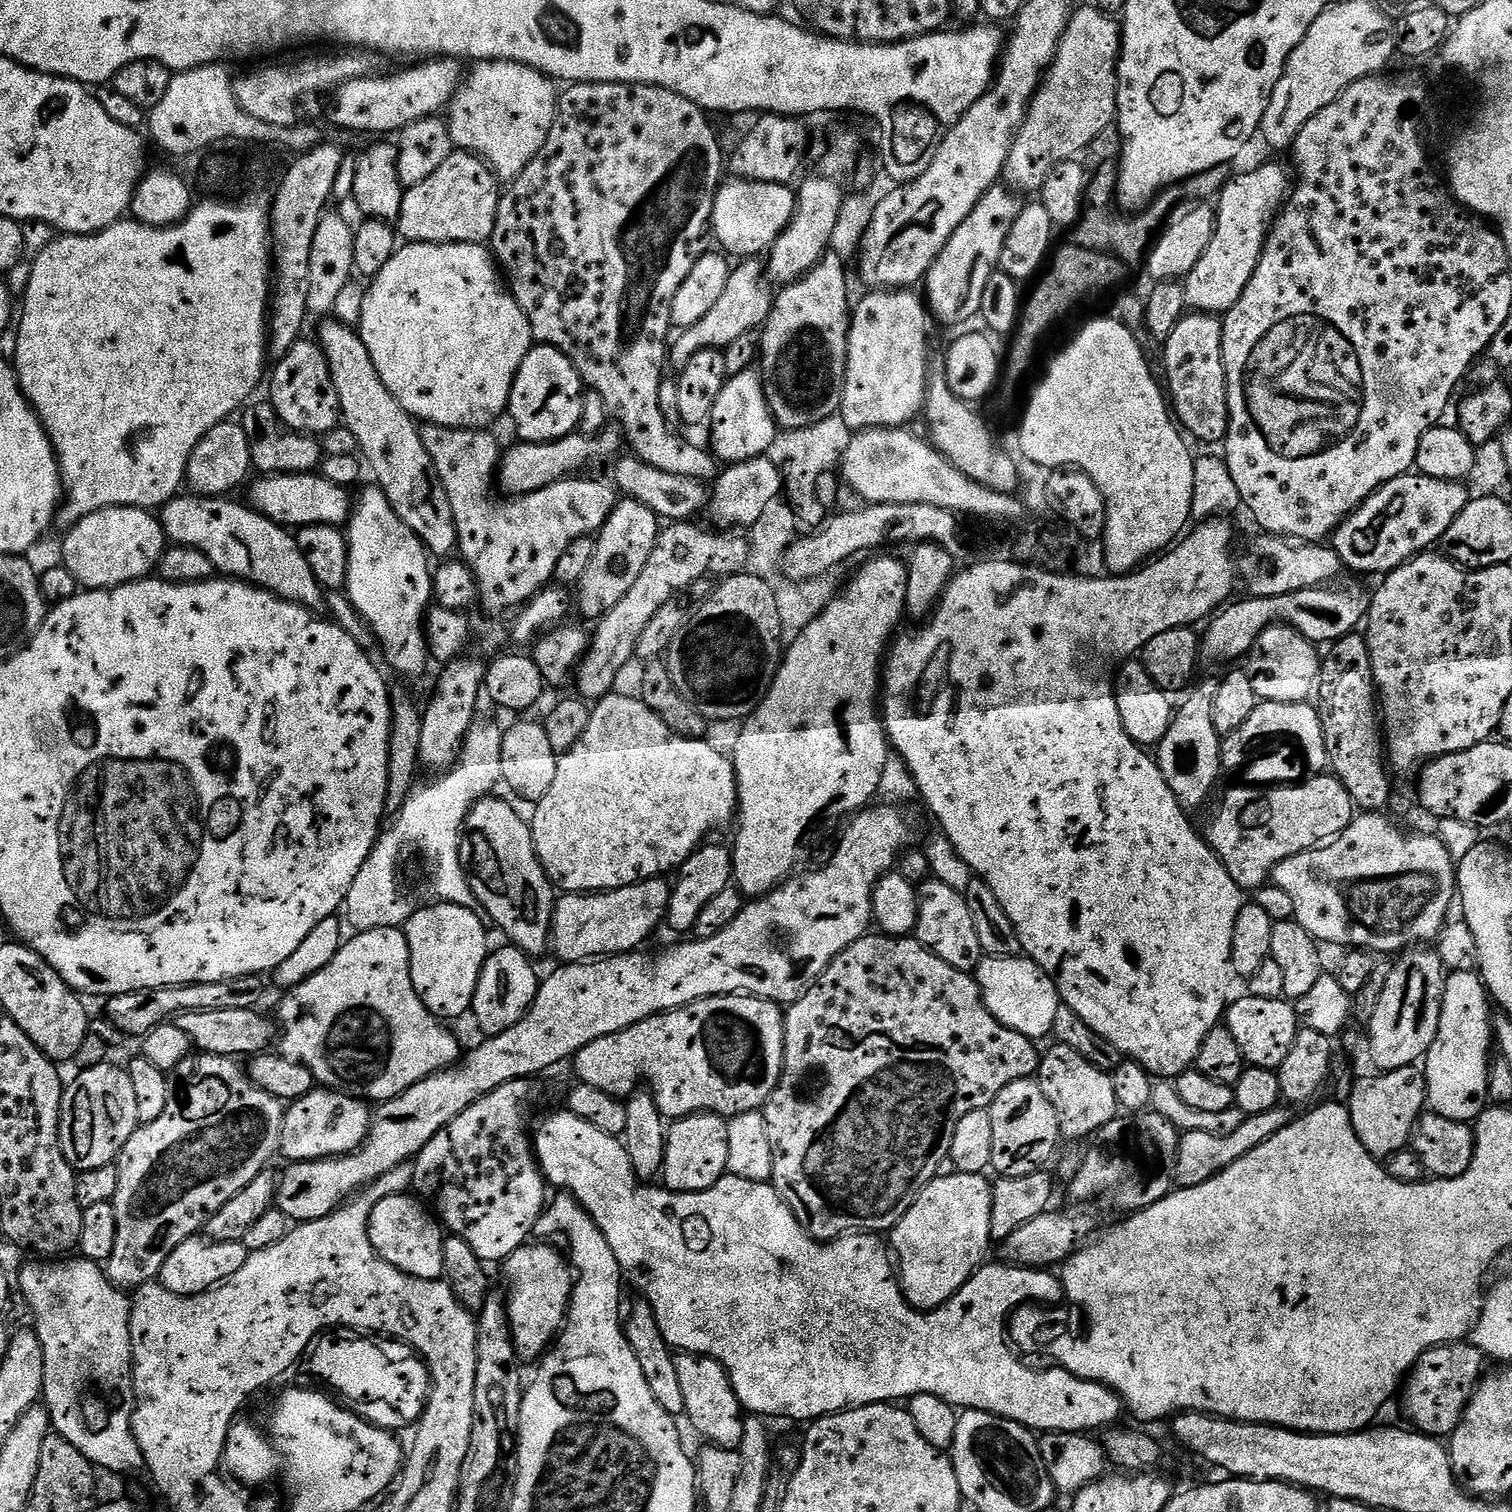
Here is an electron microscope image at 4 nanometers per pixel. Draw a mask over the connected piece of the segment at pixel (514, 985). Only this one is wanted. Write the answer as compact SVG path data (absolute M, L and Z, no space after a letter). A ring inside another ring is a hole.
M515 946L507 947L500 948L497 952L495 949L482 966L470 1009L471 1015L476 1015L477 1026L488 1036L502 1034L517 1024L527 1014L542 983L541 977L536 977L536 972L532 969L533 961L528 953Z

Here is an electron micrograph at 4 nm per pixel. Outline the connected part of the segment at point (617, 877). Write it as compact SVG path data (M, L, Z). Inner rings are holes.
M609 694L603 696L601 700L595 701L582 738L578 738L578 742L574 742L574 746L570 746L568 752L559 753L554 770L554 782L550 785L550 790L546 790L544 797L535 801L536 813L530 816L530 827L538 858L546 870L548 879L564 894L608 892L611 888L641 884L643 880L655 880L663 877L668 874L664 872L670 871L671 868L672 871L679 869L681 864L688 861L693 852L711 837L708 836L711 832L726 827L728 823L731 825L738 816L736 771L731 759L725 753L723 756L714 745L708 744L707 739L688 740L684 736L674 734L670 730L670 726L666 726L666 722L662 722L662 718L658 718L658 714L654 714L654 710L647 708L643 700L635 695L632 695L633 697L616 695Z

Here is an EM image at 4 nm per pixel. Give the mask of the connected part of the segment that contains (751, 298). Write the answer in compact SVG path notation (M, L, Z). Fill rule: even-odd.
M744 258L740 265L732 268L730 278L726 282L726 290L718 297L718 303L709 310L700 321L694 322L694 326L683 329L680 336L671 341L670 364L673 369L679 370L688 365L690 358L702 350L711 348L725 349L742 334L755 332L768 320L772 312L774 292L766 283L766 268L759 259ZM760 263L760 264L759 264ZM765 284L765 285L764 285ZM768 288L769 289L768 289Z

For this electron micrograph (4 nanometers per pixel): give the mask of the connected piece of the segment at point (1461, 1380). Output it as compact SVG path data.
M1470 1342L1431 1348L1412 1367L1402 1384L1404 1416L1417 1432L1433 1438L1448 1438L1460 1424L1476 1385L1485 1375L1486 1358Z

